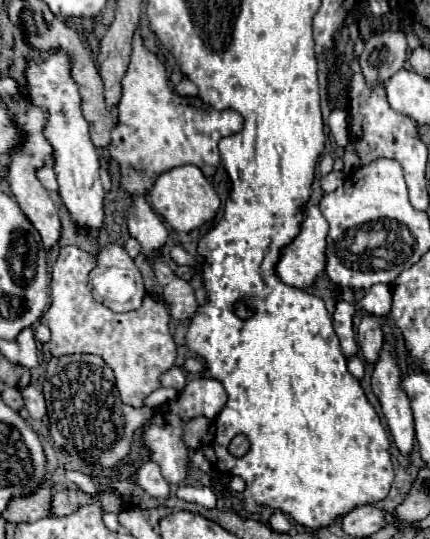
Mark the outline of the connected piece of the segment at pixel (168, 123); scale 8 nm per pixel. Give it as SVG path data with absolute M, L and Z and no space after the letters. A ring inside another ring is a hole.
M141 36L133 38L133 52L129 68L123 76L123 96L119 100L119 122L111 134L109 154L121 166L121 182L133 192L133 204L129 208L129 234L141 244L141 254L153 262L161 248L167 242L167 228L153 212L153 208L145 202L143 194L153 186L153 180L175 168L193 164L203 170L207 178L211 178L219 168L219 140L225 136L233 136L243 128L243 118L239 112L225 110L217 112L211 106L203 104L199 98L181 98L167 86L165 68L159 66L155 54L145 50ZM149 64L149 66L143 66ZM203 146L205 146L205 162L203 162Z

